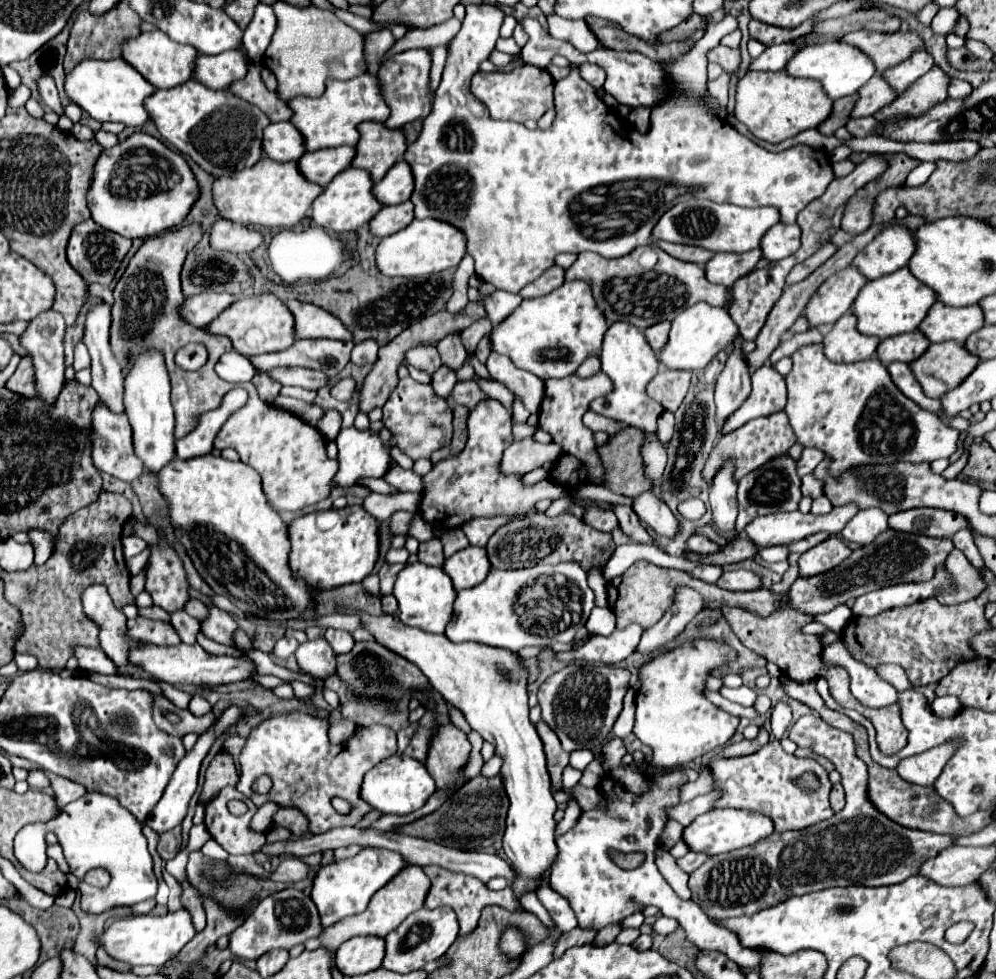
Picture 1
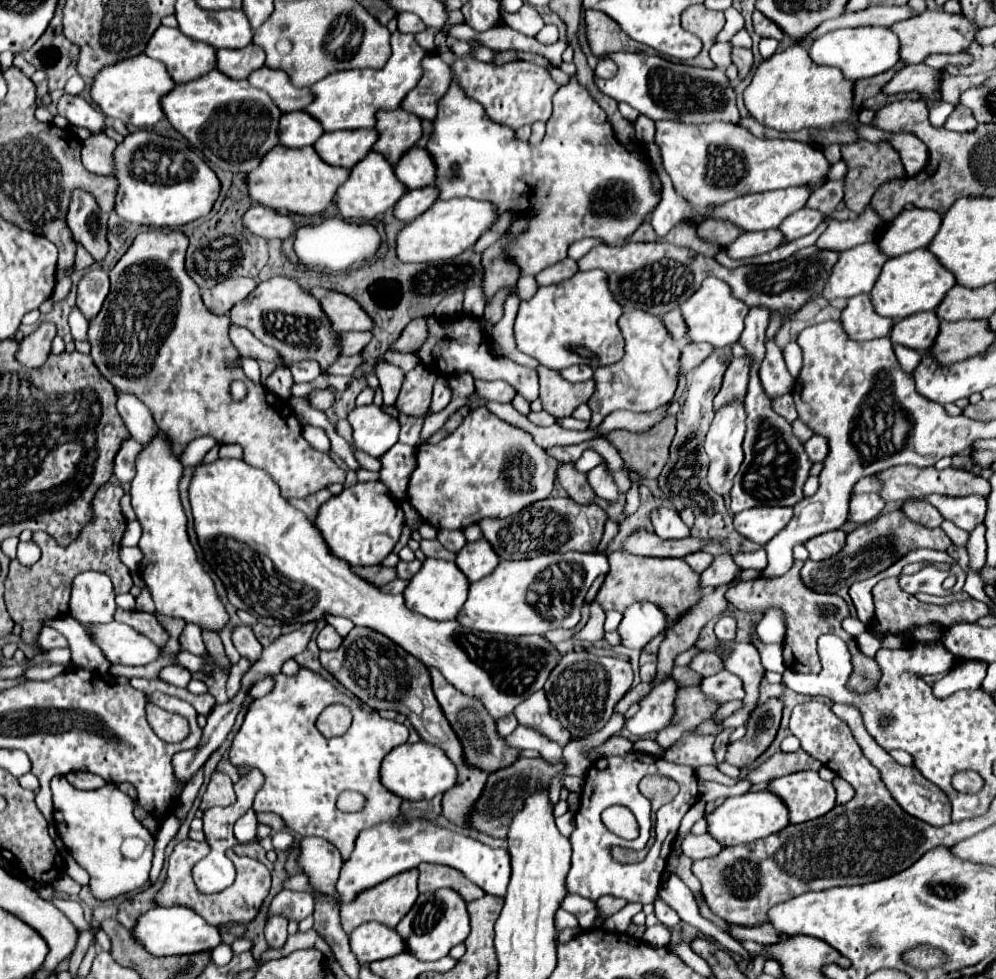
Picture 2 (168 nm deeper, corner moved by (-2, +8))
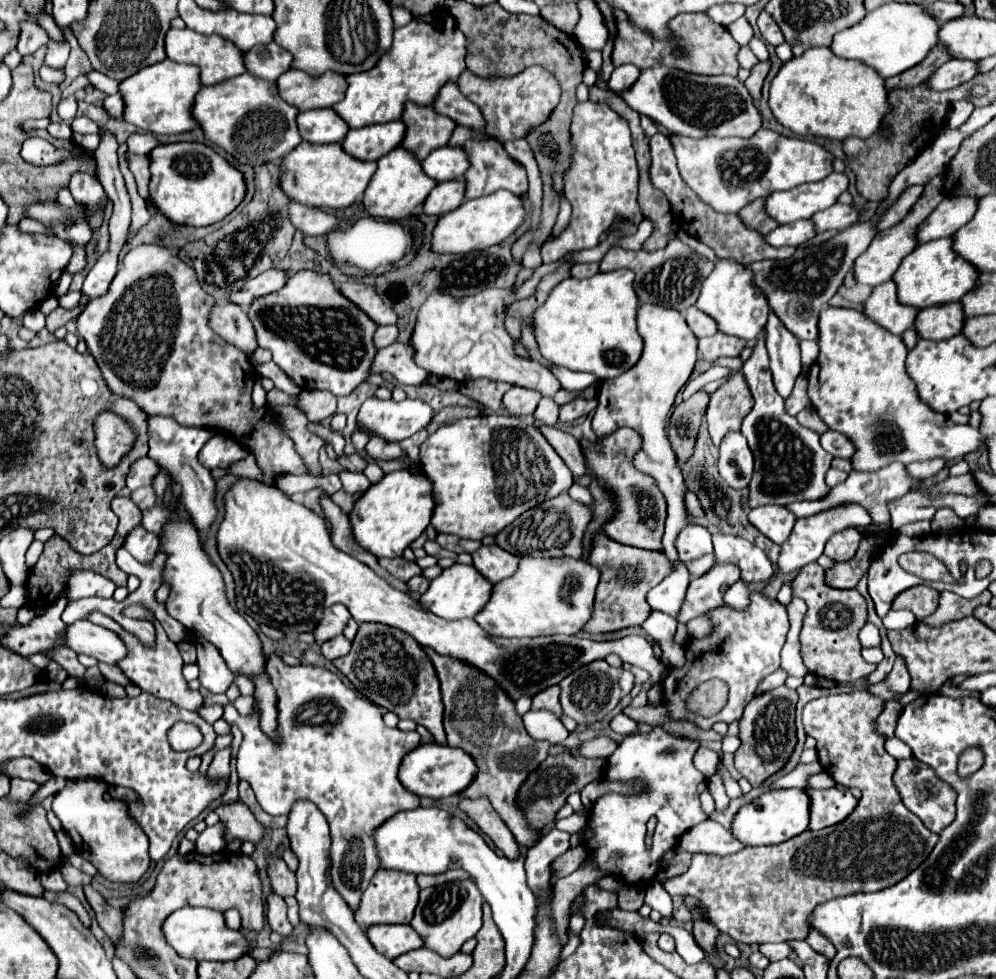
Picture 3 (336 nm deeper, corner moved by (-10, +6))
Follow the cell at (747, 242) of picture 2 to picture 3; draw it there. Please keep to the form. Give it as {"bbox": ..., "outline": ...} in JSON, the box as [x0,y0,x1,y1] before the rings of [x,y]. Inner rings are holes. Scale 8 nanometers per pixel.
{"bbox":[765,220,817,248],"outline":[[[797,220],[793,224],[775,228],[765,238],[769,240],[769,244],[779,248],[779,246],[801,246],[803,242],[815,238],[815,234],[817,232],[815,232],[815,226],[811,220]]]}

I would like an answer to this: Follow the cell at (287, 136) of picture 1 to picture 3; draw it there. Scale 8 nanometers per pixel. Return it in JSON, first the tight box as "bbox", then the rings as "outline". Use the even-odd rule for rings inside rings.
{"bbox":[297,108,349,144],"outline":[[[331,108],[301,112],[297,116],[297,124],[303,140],[313,144],[341,142],[341,138],[349,132],[349,124]]]}

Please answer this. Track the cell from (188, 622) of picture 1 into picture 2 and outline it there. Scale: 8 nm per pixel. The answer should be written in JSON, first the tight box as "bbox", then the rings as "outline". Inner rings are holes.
{"bbox":[179,622,207,656],"outline":[[[189,622],[189,624],[185,626],[185,630],[181,632],[179,644],[181,644],[183,650],[187,650],[187,652],[191,652],[191,654],[197,654],[197,656],[207,654],[205,644],[203,644],[203,640],[201,640],[201,628],[199,628],[197,624],[193,624],[193,622]]]}

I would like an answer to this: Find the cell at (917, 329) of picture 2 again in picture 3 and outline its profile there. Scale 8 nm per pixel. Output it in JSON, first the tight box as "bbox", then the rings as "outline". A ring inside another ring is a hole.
{"bbox":[915,302,965,340],"outline":[[[961,302],[923,308],[915,320],[915,330],[927,340],[947,340],[963,330],[965,314]]]}

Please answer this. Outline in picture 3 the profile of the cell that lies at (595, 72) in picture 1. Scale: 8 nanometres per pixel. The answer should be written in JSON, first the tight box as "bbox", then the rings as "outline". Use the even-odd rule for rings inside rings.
{"bbox":[609,64,641,92],"outline":[[[627,64],[627,66],[619,66],[619,68],[615,68],[613,74],[611,74],[609,88],[613,88],[613,92],[629,90],[629,88],[637,82],[639,74],[641,74],[641,70],[639,70],[637,66],[631,66],[631,64]]]}

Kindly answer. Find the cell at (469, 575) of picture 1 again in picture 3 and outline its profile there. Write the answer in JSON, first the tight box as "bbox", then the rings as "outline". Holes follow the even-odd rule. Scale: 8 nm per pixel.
{"bbox":[473,546,519,584],"outline":[[[481,546],[477,552],[473,552],[473,564],[475,568],[493,584],[505,580],[507,576],[513,576],[519,566],[519,556],[493,546]]]}

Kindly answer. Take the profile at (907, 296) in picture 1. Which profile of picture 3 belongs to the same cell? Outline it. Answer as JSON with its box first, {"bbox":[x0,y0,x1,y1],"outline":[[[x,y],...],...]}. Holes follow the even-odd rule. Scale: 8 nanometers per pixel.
{"bbox":[893,238,979,310],"outline":[[[937,238],[919,244],[909,256],[903,258],[901,266],[893,276],[893,280],[897,282],[899,302],[921,310],[929,306],[961,300],[977,284],[977,278],[979,278],[979,270],[967,260],[963,260],[959,254],[955,254],[953,238]]]}

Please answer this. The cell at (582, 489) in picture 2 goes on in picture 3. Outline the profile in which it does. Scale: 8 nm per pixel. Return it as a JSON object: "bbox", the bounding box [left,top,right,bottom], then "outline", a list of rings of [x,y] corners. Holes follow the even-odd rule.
{"bbox":[539,426,587,476],"outline":[[[541,426],[539,430],[549,440],[549,444],[553,446],[553,450],[563,458],[563,462],[567,464],[567,468],[575,476],[587,474],[585,458],[581,456],[581,446],[579,446],[579,442],[571,434],[563,432],[559,428],[553,428],[553,426]]]}

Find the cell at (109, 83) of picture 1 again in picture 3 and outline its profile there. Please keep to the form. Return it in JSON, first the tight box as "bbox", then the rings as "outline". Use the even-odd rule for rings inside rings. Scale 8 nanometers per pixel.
{"bbox":[119,58,203,134],"outline":[[[167,58],[159,64],[143,68],[119,84],[119,94],[125,100],[125,120],[139,130],[153,134],[181,134],[201,128],[193,118],[193,100],[201,88],[203,84],[197,66],[177,64]]]}

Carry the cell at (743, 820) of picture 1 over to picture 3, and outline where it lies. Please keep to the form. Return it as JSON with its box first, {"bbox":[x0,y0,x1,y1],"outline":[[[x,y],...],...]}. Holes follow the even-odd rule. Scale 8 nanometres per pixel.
{"bbox":[733,788,811,846],"outline":[[[799,788],[769,790],[737,812],[733,820],[733,834],[737,834],[737,838],[745,846],[767,846],[767,844],[777,844],[795,838],[807,830],[809,802],[811,802],[809,794]]]}

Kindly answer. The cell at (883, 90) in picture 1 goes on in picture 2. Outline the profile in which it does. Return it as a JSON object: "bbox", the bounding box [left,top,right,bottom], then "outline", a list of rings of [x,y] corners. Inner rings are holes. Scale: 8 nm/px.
{"bbox":[883,64,941,100],"outline":[[[923,64],[905,66],[905,68],[897,70],[895,76],[883,86],[883,92],[885,94],[899,94],[899,92],[917,90],[925,96],[925,100],[939,98],[939,92],[935,92],[939,86],[939,80],[941,80],[941,70],[933,70]]]}

